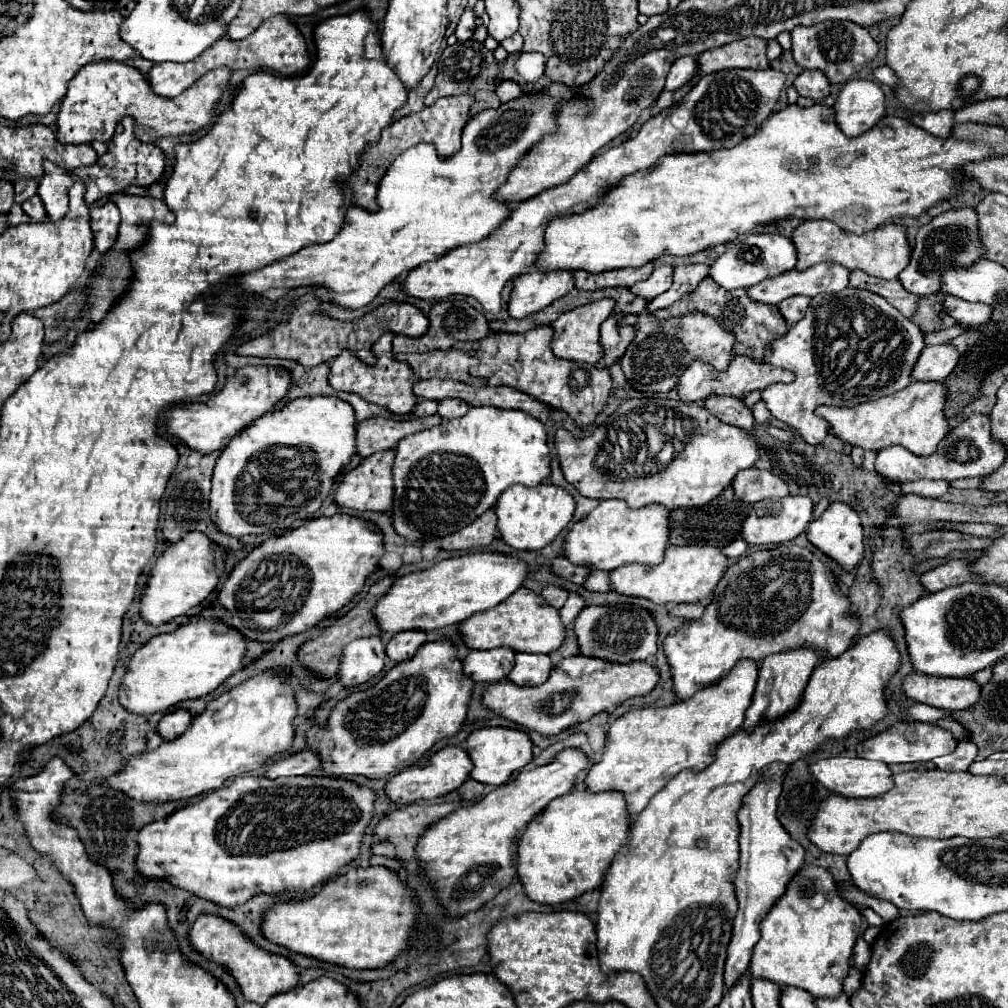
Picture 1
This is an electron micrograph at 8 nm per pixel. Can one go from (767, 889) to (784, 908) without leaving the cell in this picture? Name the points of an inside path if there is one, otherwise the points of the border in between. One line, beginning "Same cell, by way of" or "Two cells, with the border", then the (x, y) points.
Two cells, with the border (760, 923), (771, 910), (771, 907), (775, 906), (779, 897), (785, 893), (787, 883), (791, 881), (792, 876)

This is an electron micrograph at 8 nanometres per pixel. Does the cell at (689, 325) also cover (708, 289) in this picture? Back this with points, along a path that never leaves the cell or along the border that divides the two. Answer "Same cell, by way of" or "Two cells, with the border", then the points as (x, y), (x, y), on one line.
Two cells, with the border (654, 314), (660, 320), (672, 319), (693, 313), (704, 313), (714, 317), (725, 331), (730, 331), (734, 335), (733, 357)

